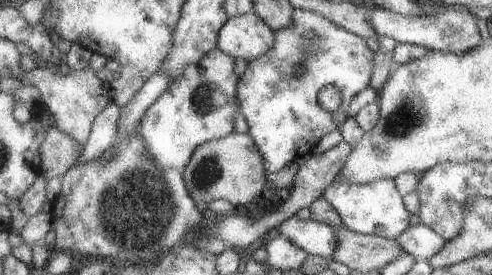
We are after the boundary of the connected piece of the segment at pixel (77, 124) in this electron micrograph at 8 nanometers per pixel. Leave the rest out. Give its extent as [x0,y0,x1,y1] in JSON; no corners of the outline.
[18,67,113,147]

